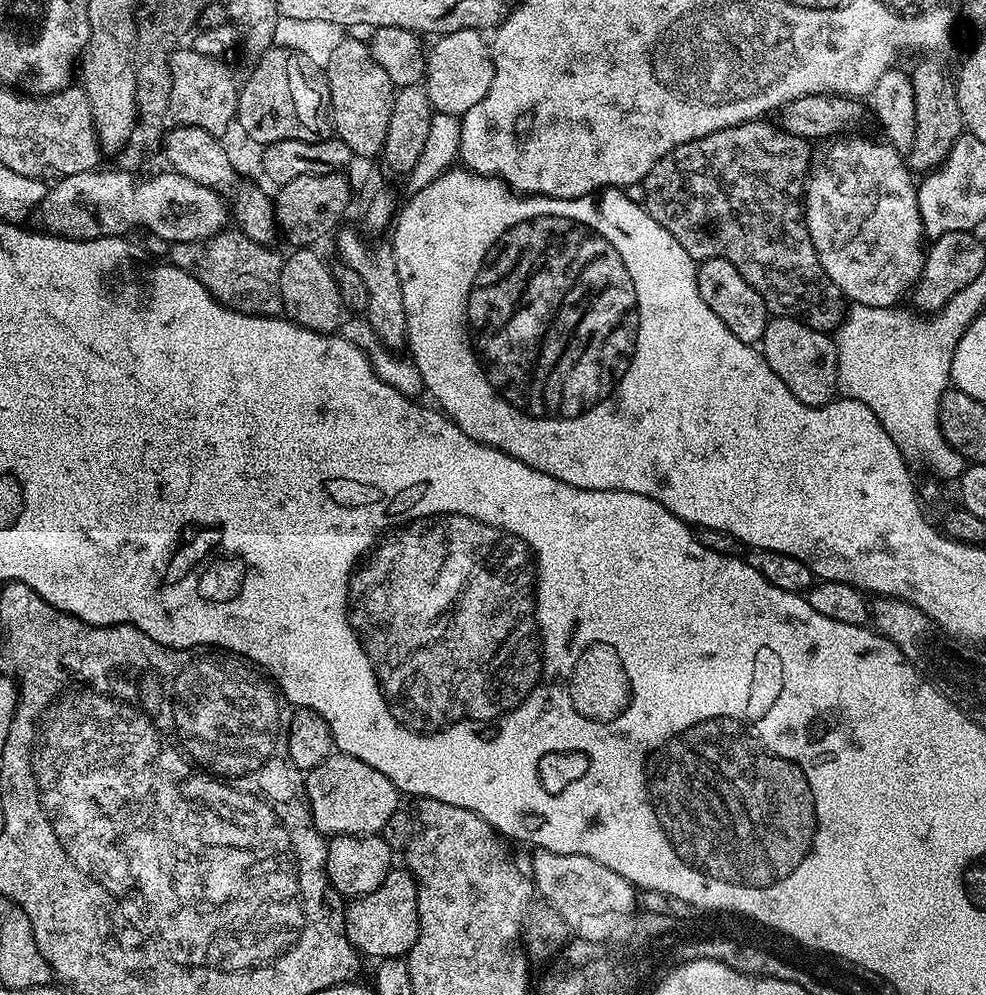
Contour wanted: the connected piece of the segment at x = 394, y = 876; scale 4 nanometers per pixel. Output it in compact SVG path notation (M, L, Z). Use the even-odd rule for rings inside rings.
M407 870L393 871L387 880L382 882L378 890L360 898L353 899L346 908L346 927L348 941L357 953L365 957L376 952L376 935L380 935L380 956L407 957L408 952L415 946L420 936L420 914L418 908L418 890L416 878ZM364 904L368 909L364 912ZM364 916L368 921L364 924Z

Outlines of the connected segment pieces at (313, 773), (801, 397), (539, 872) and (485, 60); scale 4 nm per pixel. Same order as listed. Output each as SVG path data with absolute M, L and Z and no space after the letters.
M333 751L322 763L307 769L304 791L308 793L308 805L312 811L314 826L325 837L375 836L383 833L386 822L401 807L402 794L374 766L366 766L353 756Z
M772 316L764 331L762 351L770 370L786 382L790 394L794 394L798 402L818 408L833 399L838 388L836 342L829 333L814 330L795 316Z
M545 848L535 849L530 860L530 878L535 891L560 915L570 910L568 922L580 922L584 926L584 914L602 914L602 912L614 912L614 910L637 909L638 895L635 885L628 879L615 874L608 866L603 866L596 859L588 855L556 855Z
M462 29L454 33L446 33L437 39L436 45L426 52L426 85L429 100L437 112L463 117L470 106L482 102L486 98L486 90L490 90L490 82L494 82L494 66L492 53L485 37L474 29Z

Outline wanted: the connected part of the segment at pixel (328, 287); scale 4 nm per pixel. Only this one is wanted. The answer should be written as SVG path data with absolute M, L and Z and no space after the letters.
M315 247L297 248L284 256L280 275L280 289L284 303L283 315L315 332L335 333L345 319L346 309L338 292L338 282L332 273L333 265L327 264L316 253Z

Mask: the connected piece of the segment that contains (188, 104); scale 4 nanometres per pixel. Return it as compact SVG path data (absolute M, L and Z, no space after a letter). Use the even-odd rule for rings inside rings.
M192 46L181 47L171 55L173 76L173 93L170 94L171 115L177 116L180 124L190 124L206 130L211 136L220 138L228 127L233 127L236 118L236 98L238 95L238 80L232 77L230 69L224 65L223 59L198 53Z

